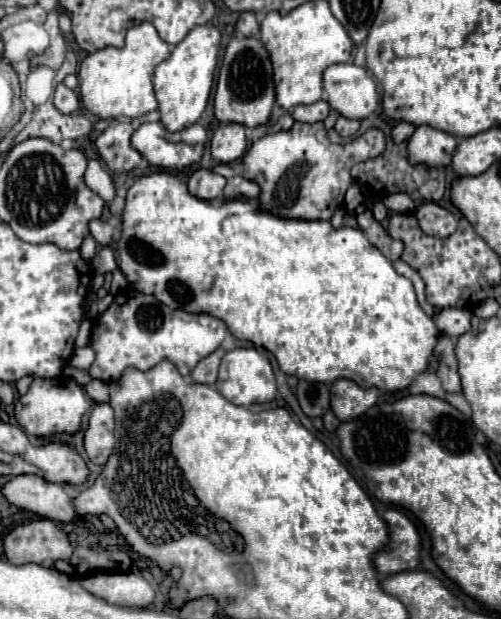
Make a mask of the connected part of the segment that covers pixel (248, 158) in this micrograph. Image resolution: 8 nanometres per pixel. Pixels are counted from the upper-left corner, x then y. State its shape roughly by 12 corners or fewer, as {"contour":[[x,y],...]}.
{"contour":[[295,122],[243,156],[261,210],[329,220],[353,164],[377,158],[369,128],[333,144],[323,122]]}

